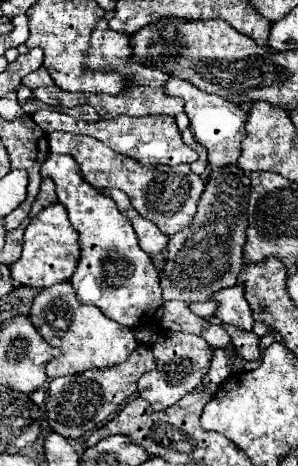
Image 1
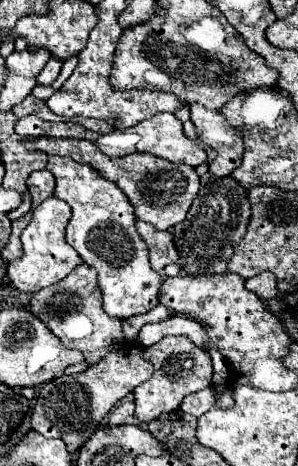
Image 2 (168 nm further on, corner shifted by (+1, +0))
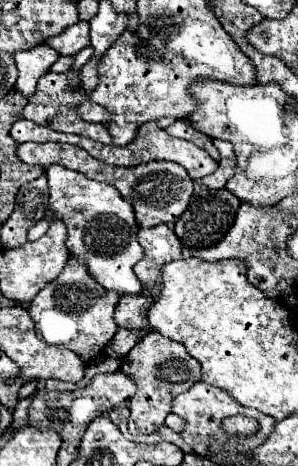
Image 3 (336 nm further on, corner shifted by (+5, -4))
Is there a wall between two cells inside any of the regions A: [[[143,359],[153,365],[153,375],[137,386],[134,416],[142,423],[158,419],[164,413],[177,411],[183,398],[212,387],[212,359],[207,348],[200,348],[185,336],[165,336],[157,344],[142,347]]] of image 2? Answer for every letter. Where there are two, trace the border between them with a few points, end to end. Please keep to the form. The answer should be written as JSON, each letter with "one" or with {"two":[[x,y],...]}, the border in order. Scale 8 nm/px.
{"A":"one"}

